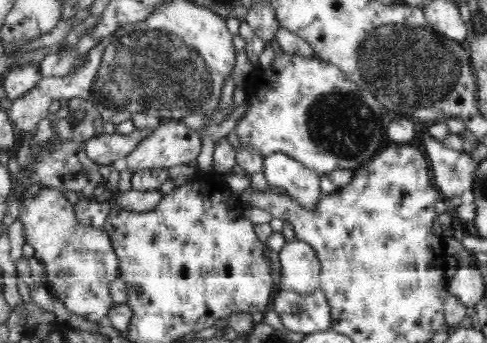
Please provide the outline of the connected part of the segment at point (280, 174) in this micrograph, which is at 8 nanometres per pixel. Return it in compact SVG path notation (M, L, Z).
M281 151L264 155L262 163L269 187L285 189L303 207L312 209L318 204L322 192L317 171Z

